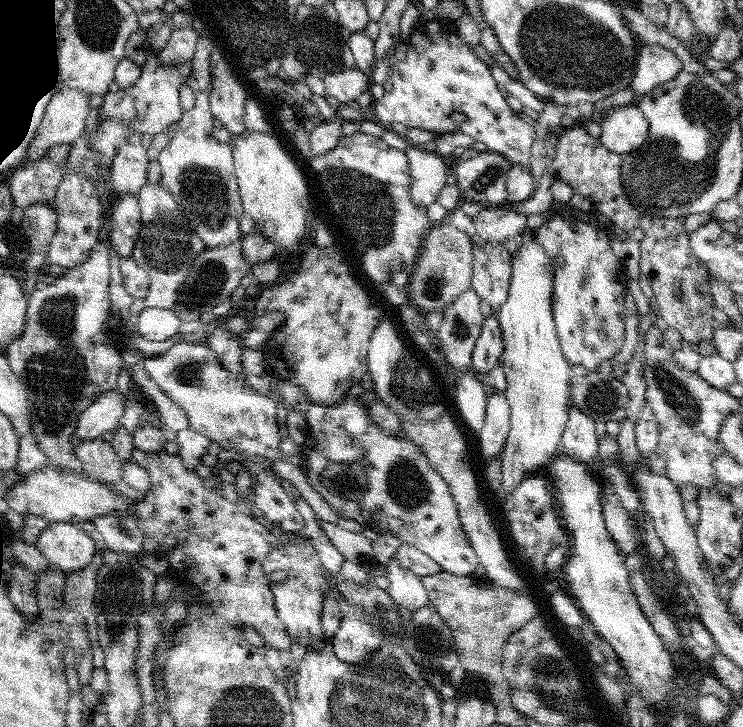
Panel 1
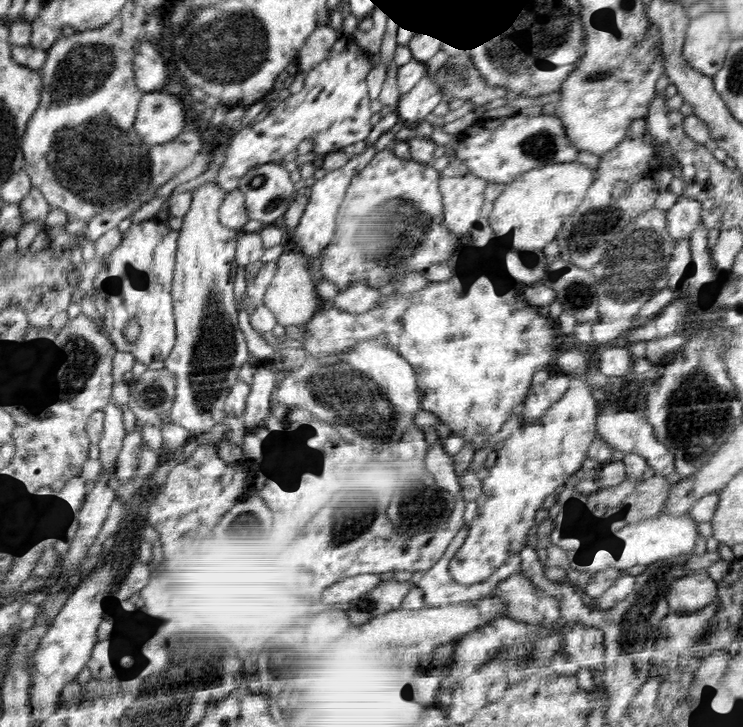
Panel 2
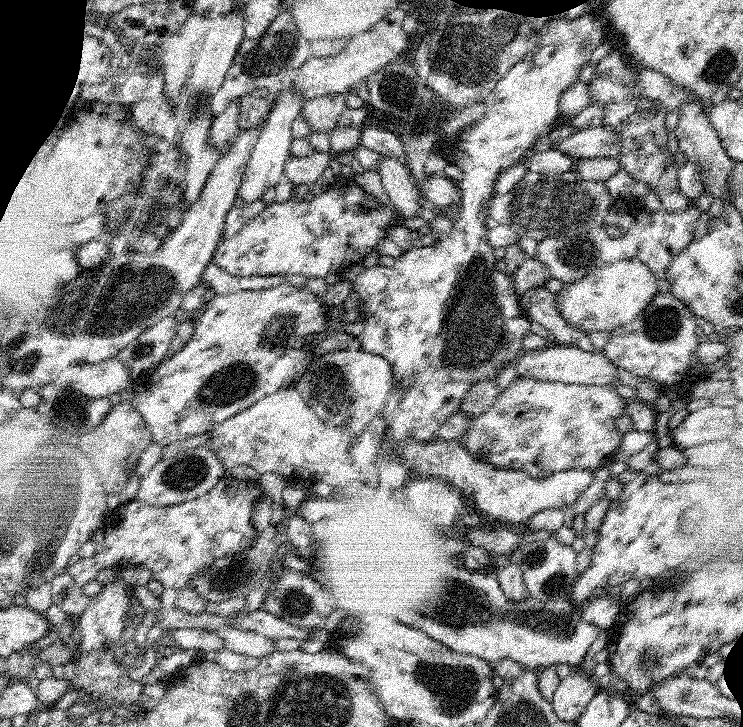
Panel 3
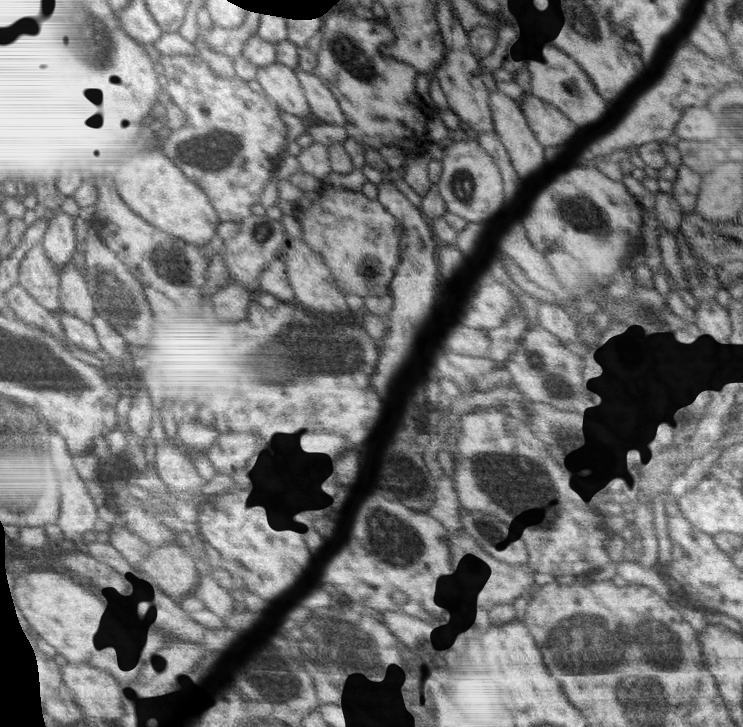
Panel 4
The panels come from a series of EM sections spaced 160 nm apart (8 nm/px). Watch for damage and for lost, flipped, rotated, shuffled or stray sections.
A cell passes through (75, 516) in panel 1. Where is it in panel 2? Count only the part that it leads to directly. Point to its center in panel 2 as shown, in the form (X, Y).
(667, 536)

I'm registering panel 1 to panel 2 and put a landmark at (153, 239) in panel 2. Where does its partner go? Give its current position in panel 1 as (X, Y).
(587, 236)

